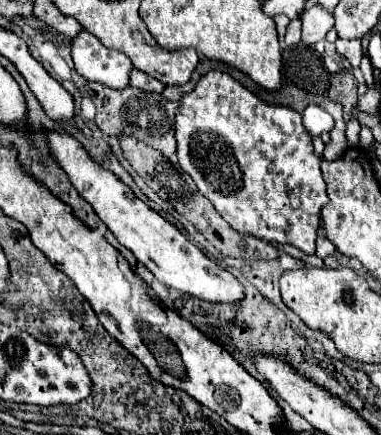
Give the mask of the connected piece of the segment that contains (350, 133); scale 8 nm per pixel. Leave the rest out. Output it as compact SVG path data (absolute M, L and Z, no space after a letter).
M351 117L347 121L347 133L345 133L349 147L355 147L357 145L357 141L359 141L359 129L361 129L361 125L359 125L357 117Z

